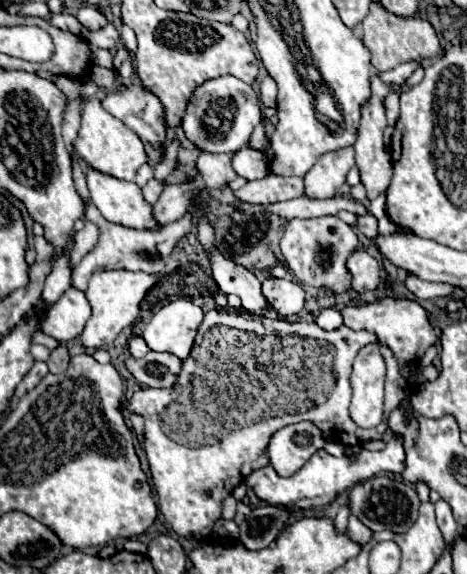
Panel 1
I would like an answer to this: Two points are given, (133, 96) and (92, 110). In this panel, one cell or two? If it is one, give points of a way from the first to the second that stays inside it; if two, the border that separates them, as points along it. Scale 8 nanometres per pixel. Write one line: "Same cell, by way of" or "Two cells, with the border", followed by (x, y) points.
Two cells, with the border (101, 98), (103, 108), (109, 114), (115, 116), (115, 118), (121, 120), (144, 143)

